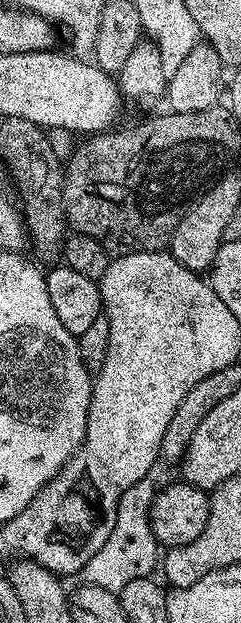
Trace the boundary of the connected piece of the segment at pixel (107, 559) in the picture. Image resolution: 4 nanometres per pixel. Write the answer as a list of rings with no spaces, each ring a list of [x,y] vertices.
[[[147,479],[128,487],[118,504],[116,527],[112,527],[112,535],[108,535],[108,543],[88,559],[82,568],[80,577],[85,584],[121,591],[132,579],[151,576],[160,561],[160,546],[154,538],[152,510],[156,485]]]

